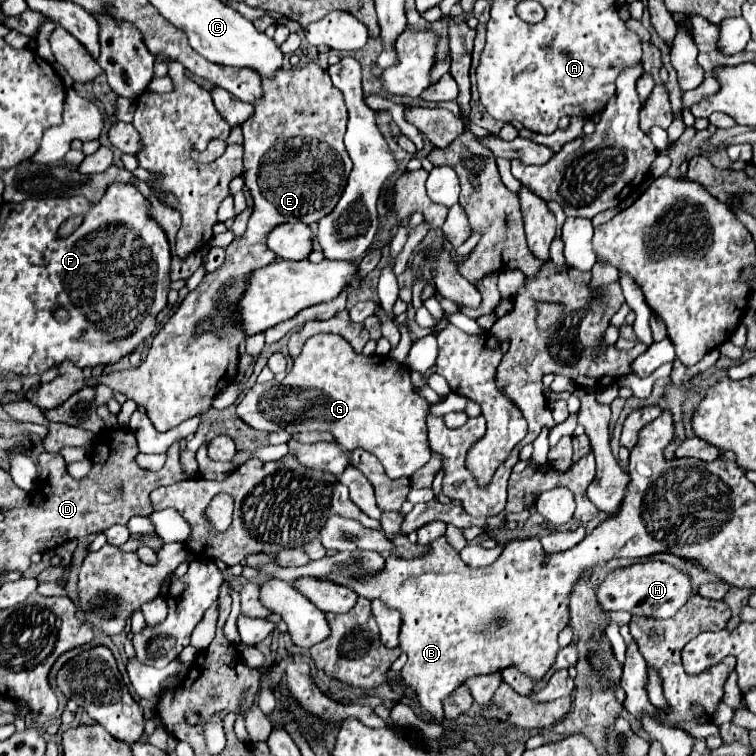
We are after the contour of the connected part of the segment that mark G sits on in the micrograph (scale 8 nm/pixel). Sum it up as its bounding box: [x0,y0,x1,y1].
[236,334,432,478]

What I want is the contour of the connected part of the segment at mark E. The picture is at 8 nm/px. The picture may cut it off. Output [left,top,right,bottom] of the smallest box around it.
[26,62,352,432]

